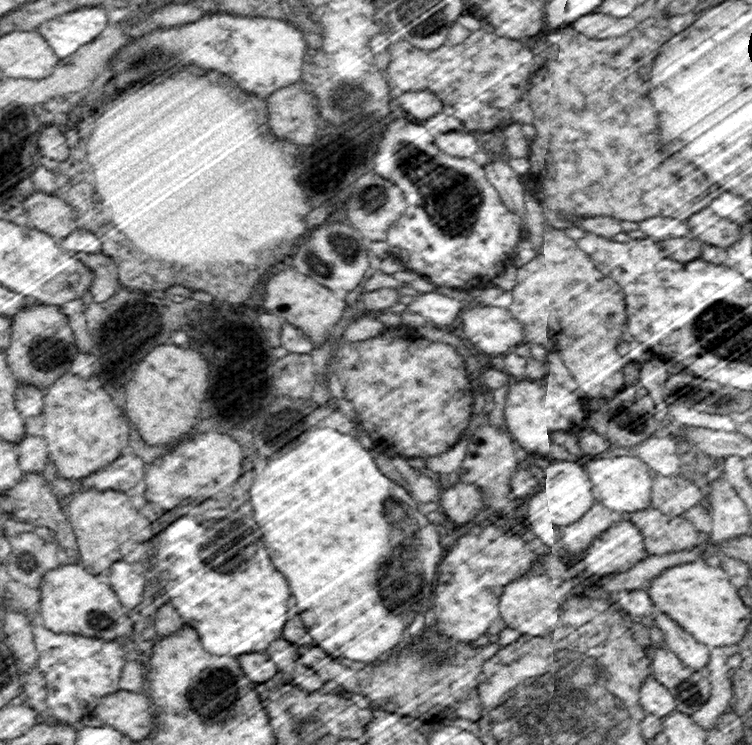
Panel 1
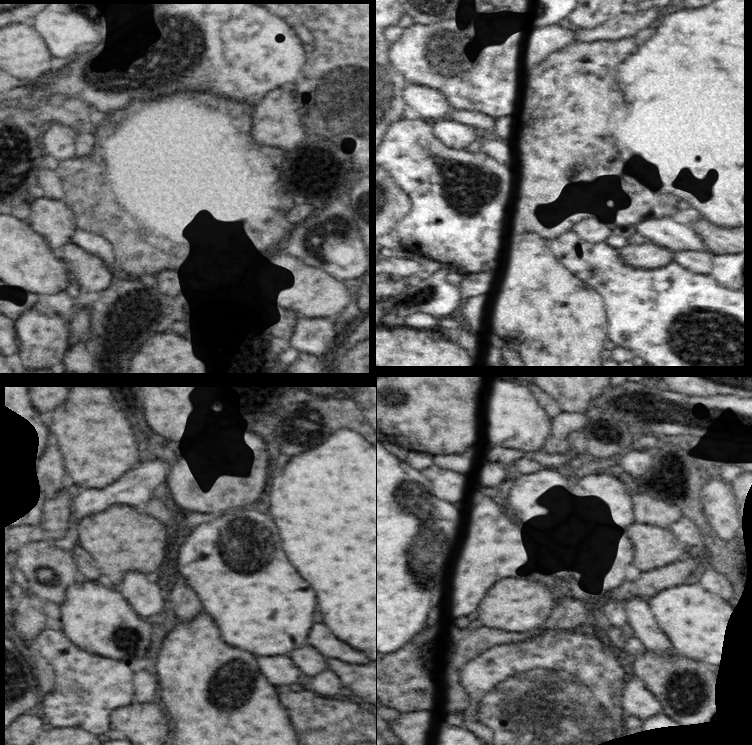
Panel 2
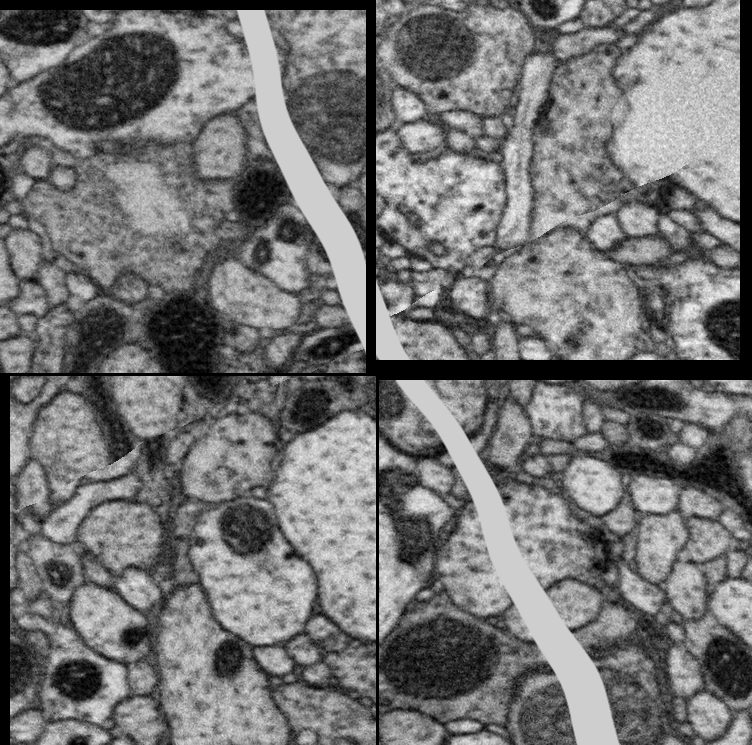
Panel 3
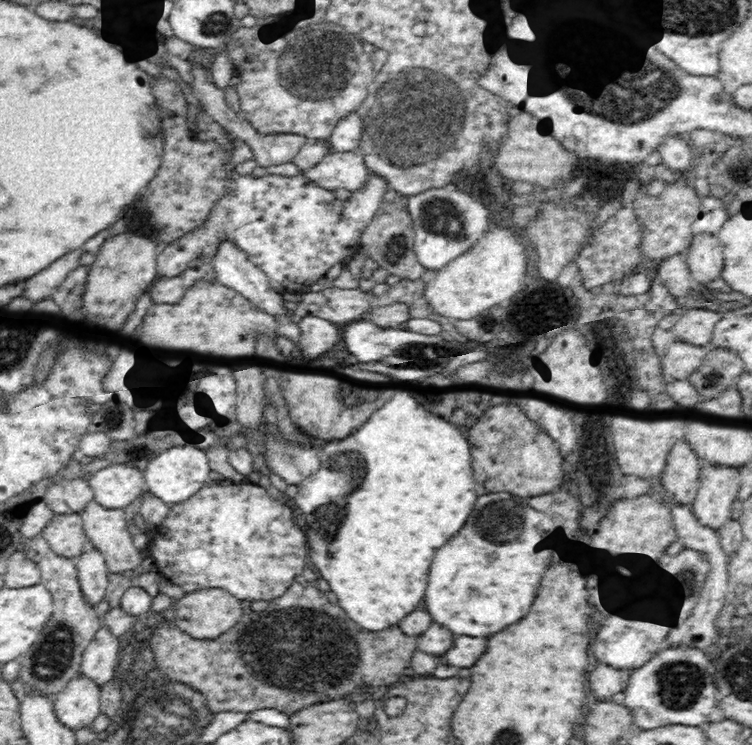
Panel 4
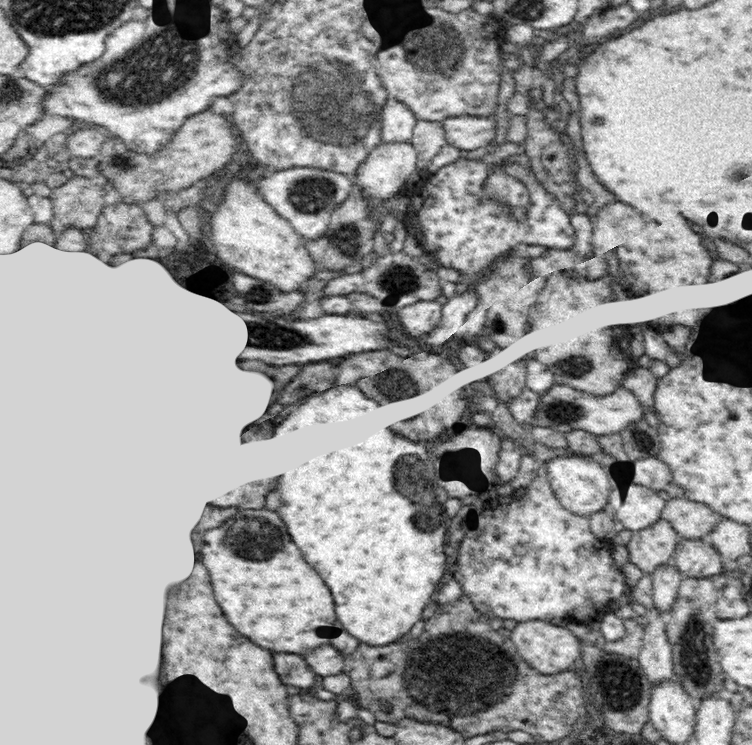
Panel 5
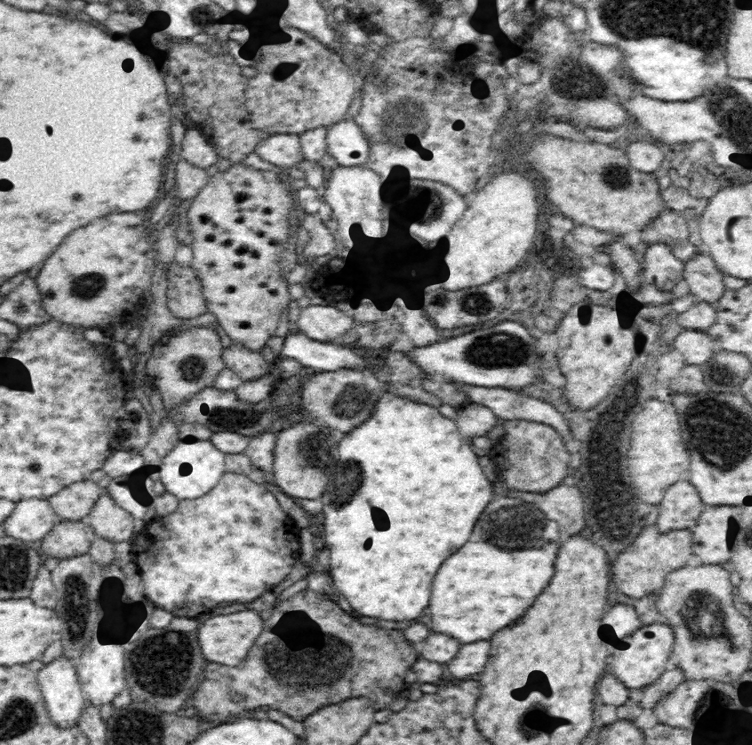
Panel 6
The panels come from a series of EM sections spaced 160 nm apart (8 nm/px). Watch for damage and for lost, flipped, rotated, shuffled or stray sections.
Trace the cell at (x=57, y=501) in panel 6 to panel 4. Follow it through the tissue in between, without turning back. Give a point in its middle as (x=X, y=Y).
(x=69, y=497)

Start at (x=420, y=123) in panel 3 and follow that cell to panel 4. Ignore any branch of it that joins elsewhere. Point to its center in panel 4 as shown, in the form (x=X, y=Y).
(x=347, y=169)

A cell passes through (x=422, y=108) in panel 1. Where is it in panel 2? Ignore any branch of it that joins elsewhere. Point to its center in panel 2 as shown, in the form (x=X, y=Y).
(x=432, y=105)

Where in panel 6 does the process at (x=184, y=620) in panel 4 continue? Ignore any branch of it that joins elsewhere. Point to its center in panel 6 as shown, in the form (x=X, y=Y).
(x=226, y=639)

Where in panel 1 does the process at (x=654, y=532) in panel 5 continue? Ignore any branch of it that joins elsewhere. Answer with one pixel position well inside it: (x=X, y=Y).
(x=621, y=547)

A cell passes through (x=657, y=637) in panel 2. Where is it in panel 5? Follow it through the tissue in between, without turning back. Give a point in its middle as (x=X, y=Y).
(x=666, y=578)

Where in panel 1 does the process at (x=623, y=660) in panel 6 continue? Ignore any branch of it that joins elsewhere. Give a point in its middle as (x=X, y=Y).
(x=72, y=601)

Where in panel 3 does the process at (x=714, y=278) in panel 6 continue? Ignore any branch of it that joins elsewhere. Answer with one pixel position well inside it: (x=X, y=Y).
(x=23, y=247)

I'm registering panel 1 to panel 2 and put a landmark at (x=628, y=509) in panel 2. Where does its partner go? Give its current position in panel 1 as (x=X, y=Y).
(x=645, y=495)

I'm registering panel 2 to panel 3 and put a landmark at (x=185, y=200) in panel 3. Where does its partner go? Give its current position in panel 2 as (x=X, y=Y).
(x=224, y=182)

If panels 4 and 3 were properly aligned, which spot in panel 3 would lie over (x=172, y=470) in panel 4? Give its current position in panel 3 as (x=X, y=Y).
(x=596, y=475)

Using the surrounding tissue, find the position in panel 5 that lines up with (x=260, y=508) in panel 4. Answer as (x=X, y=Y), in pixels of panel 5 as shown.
(x=492, y=521)

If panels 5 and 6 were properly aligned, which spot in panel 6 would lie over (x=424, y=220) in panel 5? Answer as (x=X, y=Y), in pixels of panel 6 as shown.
(x=312, y=227)

